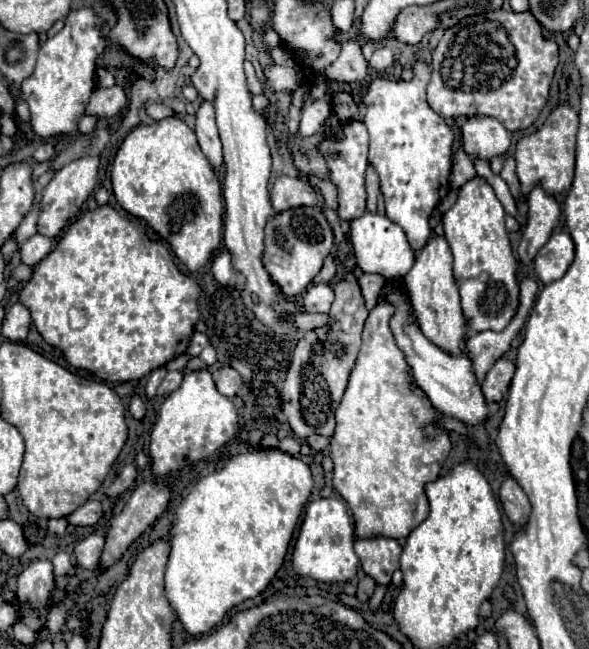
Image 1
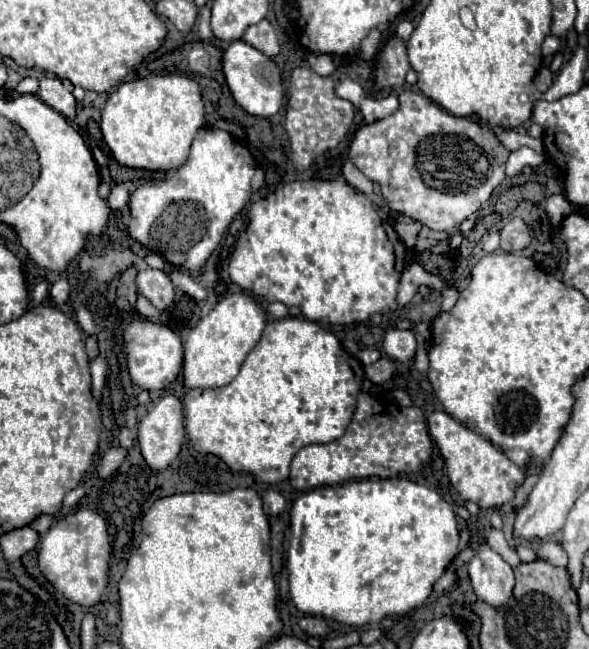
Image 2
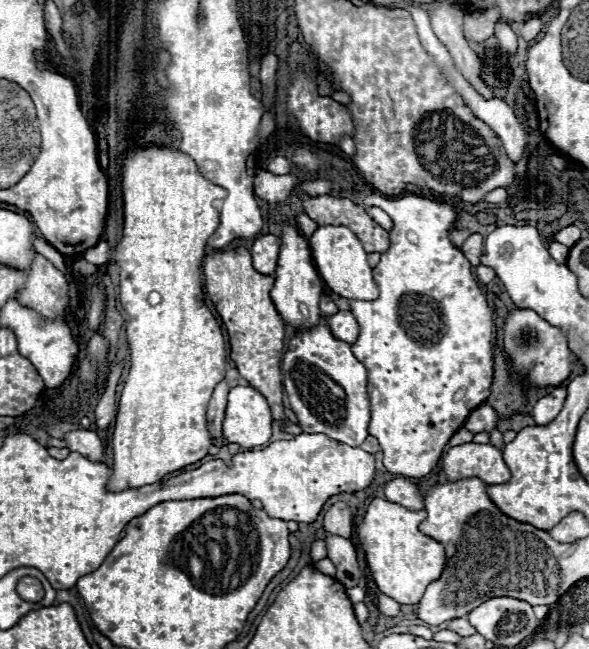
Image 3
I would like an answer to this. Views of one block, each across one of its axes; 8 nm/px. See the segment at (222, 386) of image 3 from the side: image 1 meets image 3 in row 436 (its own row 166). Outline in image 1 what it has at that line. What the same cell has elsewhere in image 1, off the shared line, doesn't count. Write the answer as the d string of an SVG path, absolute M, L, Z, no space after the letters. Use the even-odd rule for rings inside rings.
M202 100L196 110L196 138L204 152L204 156L210 160L212 168L218 170L222 166L222 144L218 138L216 128L216 116L214 116L214 104L208 100Z

